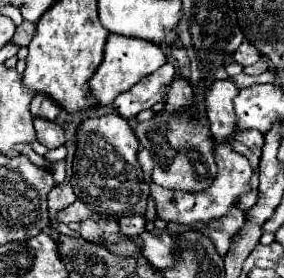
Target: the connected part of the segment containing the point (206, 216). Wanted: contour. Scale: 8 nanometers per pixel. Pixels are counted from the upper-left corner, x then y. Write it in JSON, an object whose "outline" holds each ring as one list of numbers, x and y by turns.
{"outline":[[217,143,215,147,215,163,219,165,219,171,217,171,217,177,213,179,213,185,205,191,179,191,179,189,173,189,173,191,167,191,163,187,157,187,151,179,151,171,153,171,153,155,145,149,139,151,137,155,137,161,143,169,143,177,145,181,149,181,151,185,151,197,155,199,155,205,157,205,157,217,159,219,165,219,165,221,175,221,179,225,189,225,193,227,195,223,209,223,213,219,221,219,229,213,231,207,235,207,239,203,239,197,249,193,251,191,251,175,253,175,253,169,249,169,249,161,237,153,235,149,231,147,225,147,225,143]]}

